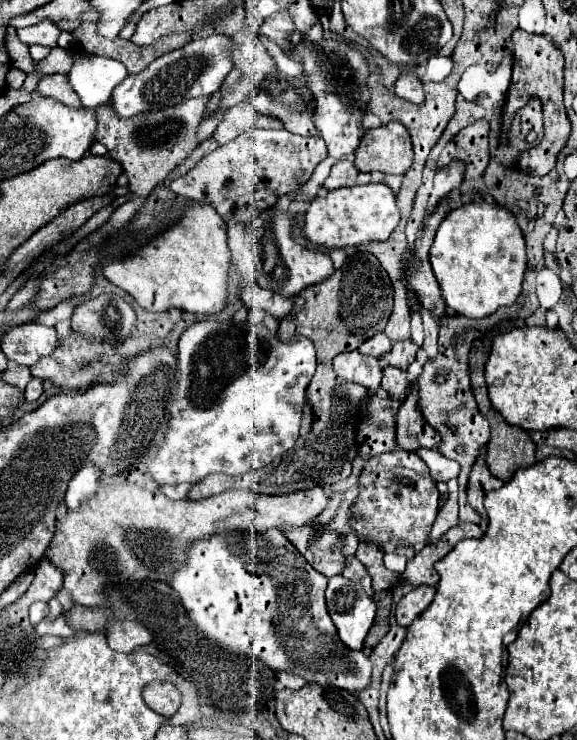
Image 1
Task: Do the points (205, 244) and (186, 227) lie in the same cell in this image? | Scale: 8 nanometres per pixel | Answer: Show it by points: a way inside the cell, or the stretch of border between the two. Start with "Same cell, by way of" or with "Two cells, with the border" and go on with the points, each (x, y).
Same cell, by way of (198, 232)

